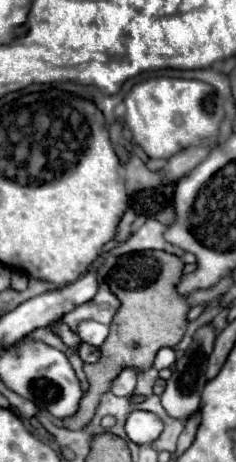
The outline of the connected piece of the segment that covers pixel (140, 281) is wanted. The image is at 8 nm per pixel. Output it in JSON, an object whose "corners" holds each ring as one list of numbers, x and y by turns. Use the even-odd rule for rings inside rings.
{"corners":[[157,250,133,252,125,254,117,260,117,264,109,270,105,282,109,290,119,298,121,310,113,316,111,332,101,346,101,358,97,362,97,374,87,374,91,384,89,392,81,398,81,406,77,414,63,420,63,426,69,430,83,428,95,414,99,398,103,392,109,390,109,382,119,374,123,366,133,366,137,370,151,368,155,354,163,346,175,346,187,328,187,312,189,304,183,296,177,294,175,286,181,278,183,262,177,256]]}

